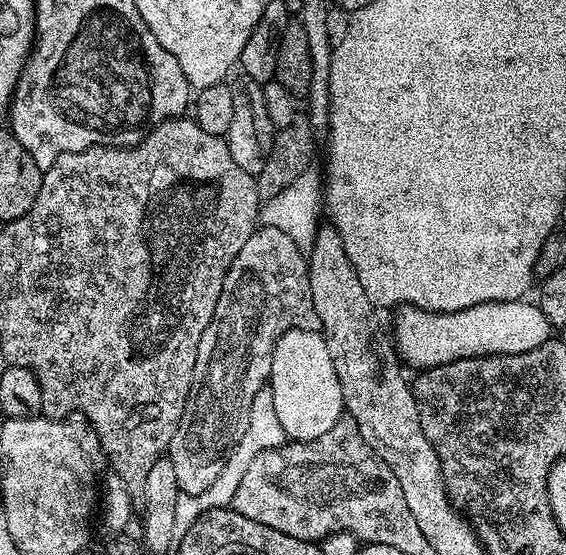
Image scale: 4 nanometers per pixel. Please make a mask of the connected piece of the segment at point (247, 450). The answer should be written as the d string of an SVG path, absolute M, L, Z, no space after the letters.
M264 385L254 396L254 404L250 404L250 416L246 424L246 432L242 440L232 449L232 455L228 458L228 463L222 468L222 476L206 488L206 492L197 494L181 493L178 504L174 508L174 532L177 539L186 536L190 524L202 516L210 508L222 508L231 506L234 500L234 492L238 492L238 483L242 480L242 475L246 473L246 468L250 468L250 460L258 456L258 452L266 452L270 448L278 448L289 441L286 432L282 432L282 424L278 424L278 415L274 412L274 396L272 395L271 385Z

